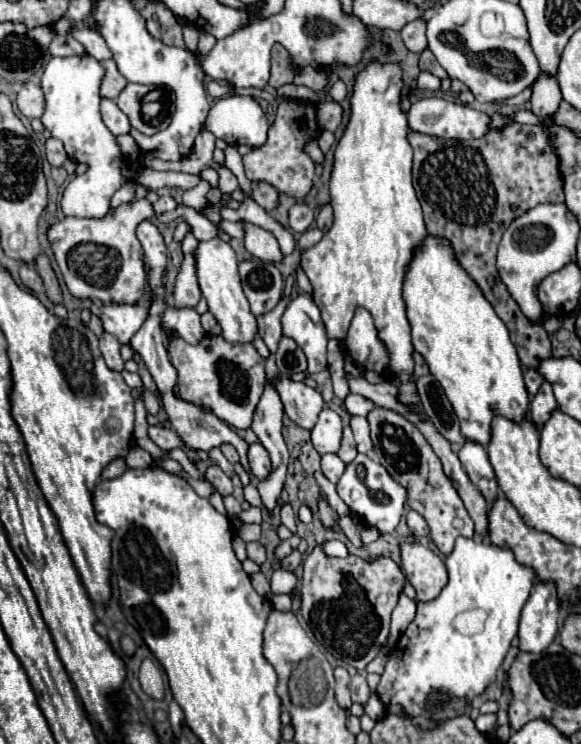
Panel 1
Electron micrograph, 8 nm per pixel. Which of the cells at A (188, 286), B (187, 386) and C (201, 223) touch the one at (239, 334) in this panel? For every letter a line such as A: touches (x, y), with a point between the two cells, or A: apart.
A: touches (196, 271)
B: touches (234, 342)
C: touches (208, 239)

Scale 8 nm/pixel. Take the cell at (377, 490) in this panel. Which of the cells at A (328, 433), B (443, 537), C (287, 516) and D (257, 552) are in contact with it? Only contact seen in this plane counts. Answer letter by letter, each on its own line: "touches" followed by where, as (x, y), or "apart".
A: apart
B: touches (393, 479)
C: apart
D: apart

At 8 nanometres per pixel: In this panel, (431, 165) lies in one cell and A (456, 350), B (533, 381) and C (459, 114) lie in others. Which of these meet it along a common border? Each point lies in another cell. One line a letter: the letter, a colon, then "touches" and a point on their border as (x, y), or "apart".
A: touches (482, 295)
B: touches (530, 367)
C: touches (448, 138)

